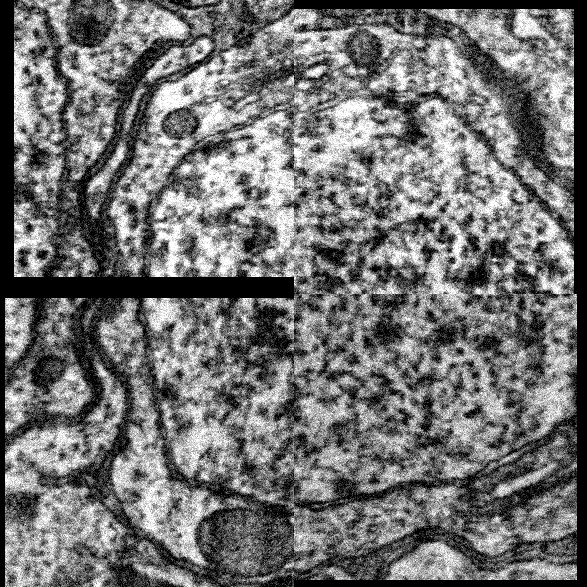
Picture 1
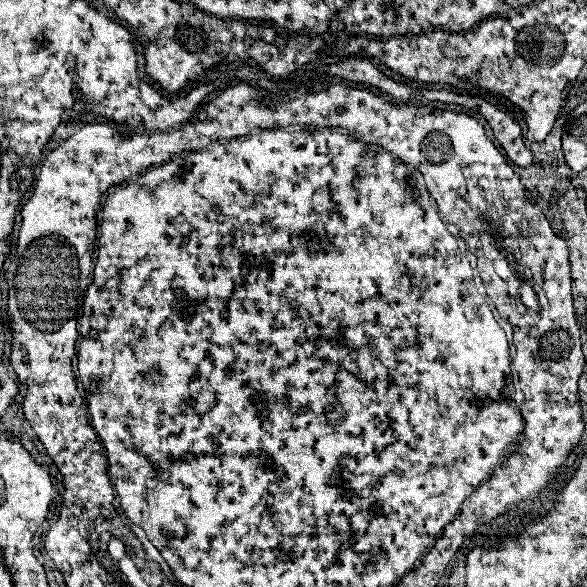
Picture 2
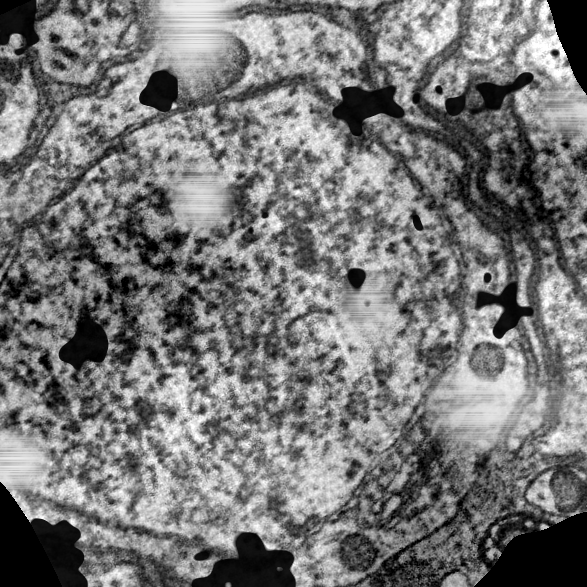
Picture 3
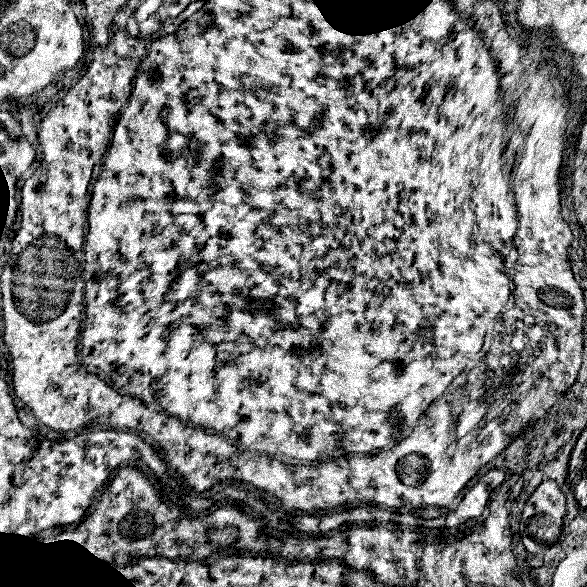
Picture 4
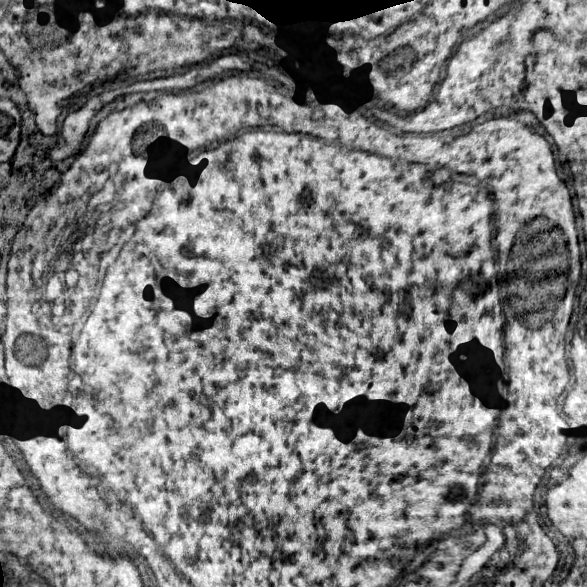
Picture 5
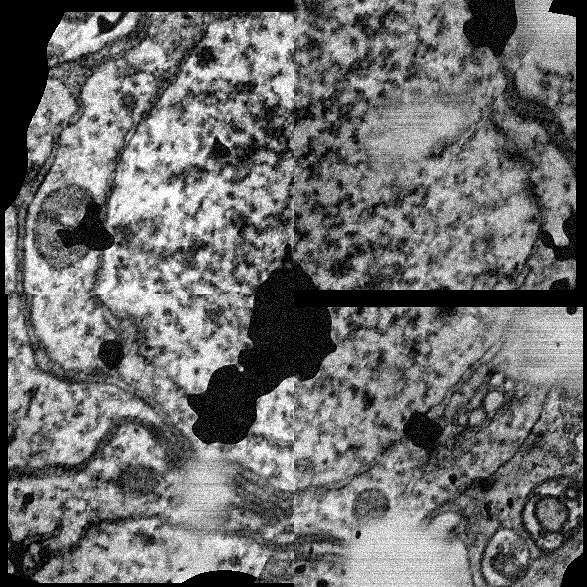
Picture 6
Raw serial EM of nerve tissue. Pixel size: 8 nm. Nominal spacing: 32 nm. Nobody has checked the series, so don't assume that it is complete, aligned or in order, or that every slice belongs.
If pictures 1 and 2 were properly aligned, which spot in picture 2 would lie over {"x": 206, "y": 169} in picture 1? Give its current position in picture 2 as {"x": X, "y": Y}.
{"x": 384, "y": 182}

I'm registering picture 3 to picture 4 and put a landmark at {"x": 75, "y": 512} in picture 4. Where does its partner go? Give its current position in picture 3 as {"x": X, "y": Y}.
{"x": 448, "y": 38}

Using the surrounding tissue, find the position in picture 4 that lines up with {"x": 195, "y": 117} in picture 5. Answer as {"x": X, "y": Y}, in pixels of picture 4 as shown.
{"x": 367, "y": 481}

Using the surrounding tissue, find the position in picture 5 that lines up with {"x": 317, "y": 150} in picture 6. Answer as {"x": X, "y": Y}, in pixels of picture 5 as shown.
{"x": 302, "y": 426}

